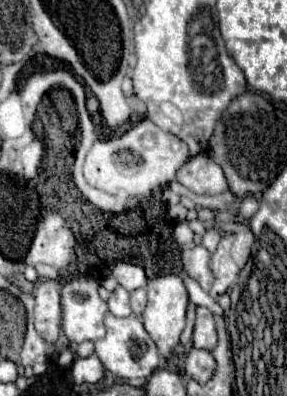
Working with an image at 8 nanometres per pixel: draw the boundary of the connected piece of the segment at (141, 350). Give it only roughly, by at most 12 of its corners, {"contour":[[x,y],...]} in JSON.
{"contour":[[105,316],[95,342],[121,380],[145,380],[159,366],[155,342],[137,316]]}

